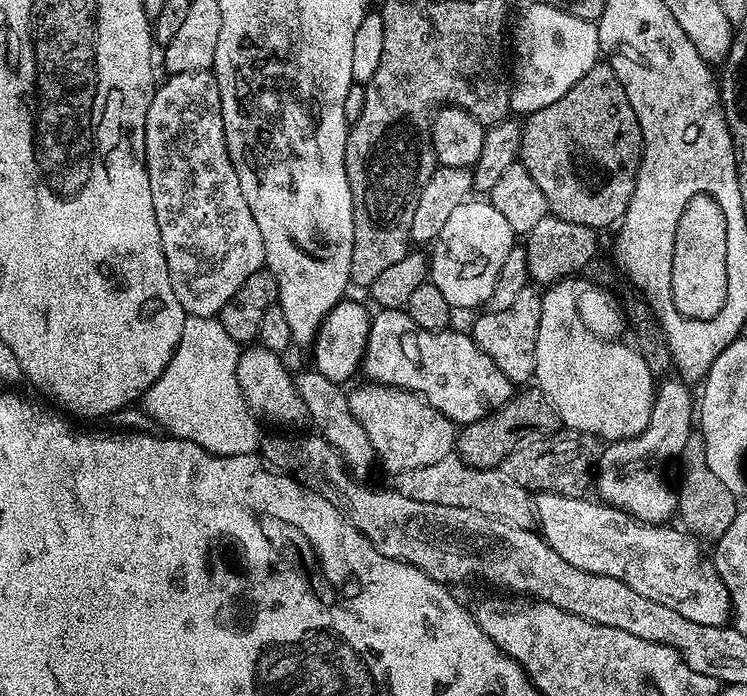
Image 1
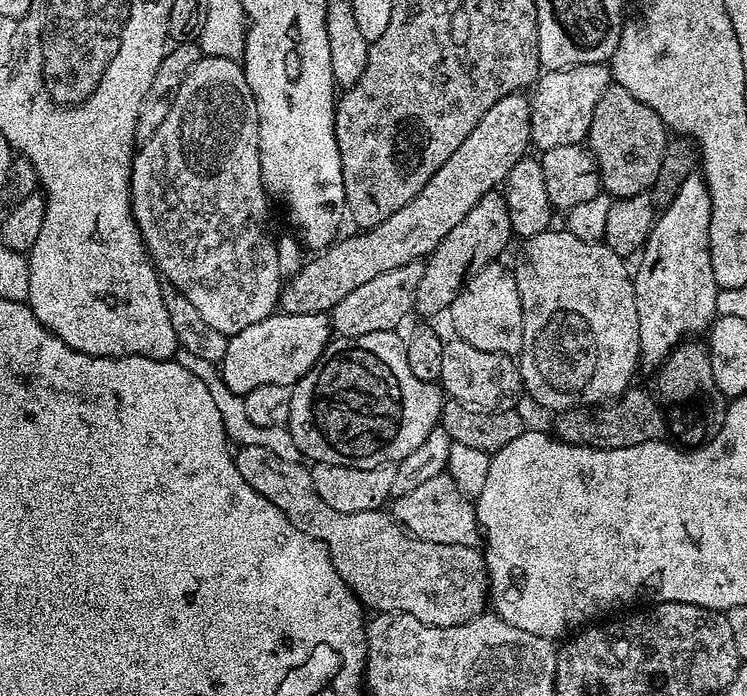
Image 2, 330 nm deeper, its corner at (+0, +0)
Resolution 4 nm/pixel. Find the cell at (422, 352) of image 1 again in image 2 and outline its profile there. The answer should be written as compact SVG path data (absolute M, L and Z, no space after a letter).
M393 330L362 334L361 336L341 336L328 341L326 350L320 355L320 361L292 388L290 418L286 427L293 435L294 442L304 458L317 464L333 464L351 468L373 468L383 464L396 464L402 458L406 458L406 454L414 454L414 450L418 450L418 446L422 446L422 442L426 442L426 434L430 434L430 430L438 427L445 397L435 383L422 378L414 378L413 372L410 371L410 362L406 362L406 350L404 349L406 340L403 335L399 336L400 334L399 331Z

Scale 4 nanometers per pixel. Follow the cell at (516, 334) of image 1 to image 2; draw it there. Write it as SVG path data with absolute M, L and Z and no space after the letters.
M459 338L451 339L444 340L439 378L443 391L451 399L471 404L473 408L496 410L512 402L516 395L521 395L520 366L513 357L501 352L478 350L478 346L470 346L470 342Z

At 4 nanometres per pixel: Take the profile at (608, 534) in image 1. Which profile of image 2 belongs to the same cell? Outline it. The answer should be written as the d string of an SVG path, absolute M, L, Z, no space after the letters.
M447 474L430 478L422 482L422 486L414 486L414 490L395 497L390 504L390 515L409 536L417 536L426 542L457 544L474 549L481 547L482 533L476 517L476 505Z

